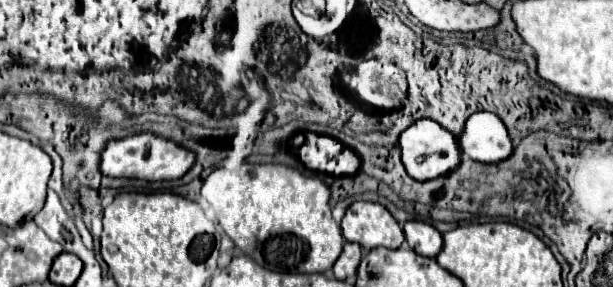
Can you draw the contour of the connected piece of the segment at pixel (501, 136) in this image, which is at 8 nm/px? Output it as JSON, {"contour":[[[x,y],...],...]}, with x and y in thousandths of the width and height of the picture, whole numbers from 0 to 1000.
{"contour":[[[777,390],[777,397],[770,397],[757,425],[757,453],[747,474],[747,509],[750,509],[750,530],[757,544],[767,544],[770,557],[793,564],[793,571],[825,557],[835,537],[835,488],[832,488],[819,418],[809,397],[803,397],[803,390]]]}

